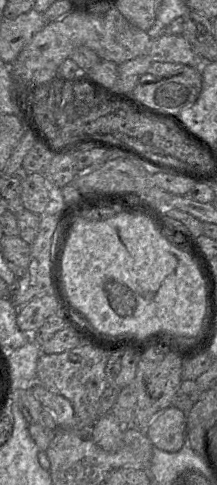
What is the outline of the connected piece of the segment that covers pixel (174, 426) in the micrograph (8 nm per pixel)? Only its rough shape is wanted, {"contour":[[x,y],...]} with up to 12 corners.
{"contour":[[174,405],[157,413],[145,433],[174,453],[186,444],[187,414]]}

